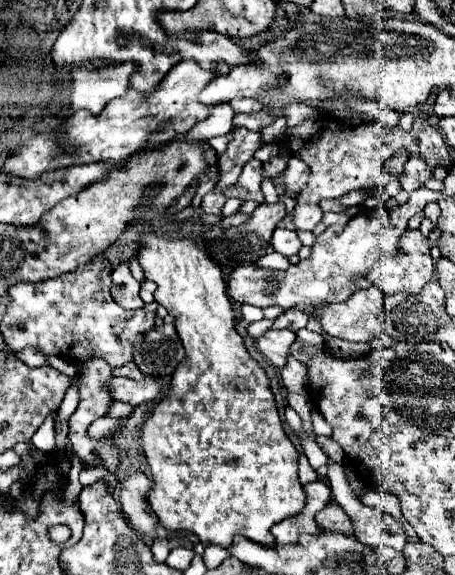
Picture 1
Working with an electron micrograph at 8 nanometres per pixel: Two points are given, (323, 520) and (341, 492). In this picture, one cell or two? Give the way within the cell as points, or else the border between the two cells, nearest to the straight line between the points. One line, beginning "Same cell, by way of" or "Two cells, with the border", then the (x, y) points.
Two cells, with the border (333, 501), (336, 501), (340, 506), (342, 506), (343, 511), (346, 512), (346, 514), (350, 517), (351, 523), (354, 527), (354, 535)

